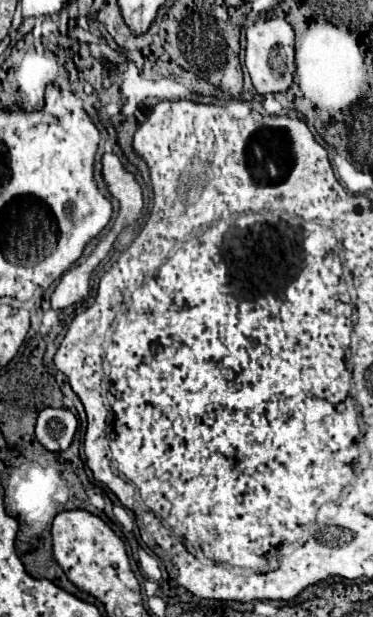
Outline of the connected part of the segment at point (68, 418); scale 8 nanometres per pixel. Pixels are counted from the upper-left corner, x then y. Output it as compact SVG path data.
M43 409L35 423L35 439L53 453L65 451L75 435L77 419L69 409Z

